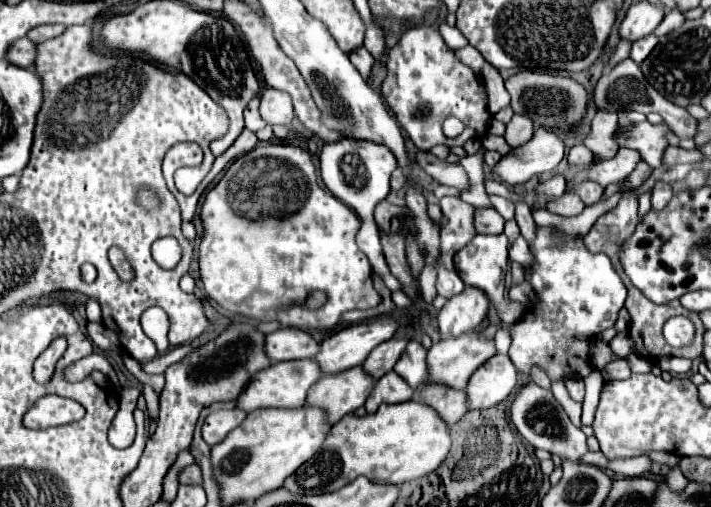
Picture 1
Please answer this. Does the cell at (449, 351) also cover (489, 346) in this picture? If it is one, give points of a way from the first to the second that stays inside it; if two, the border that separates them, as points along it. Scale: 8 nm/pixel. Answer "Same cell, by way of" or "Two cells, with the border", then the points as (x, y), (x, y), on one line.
Same cell, by way of (469, 346)

